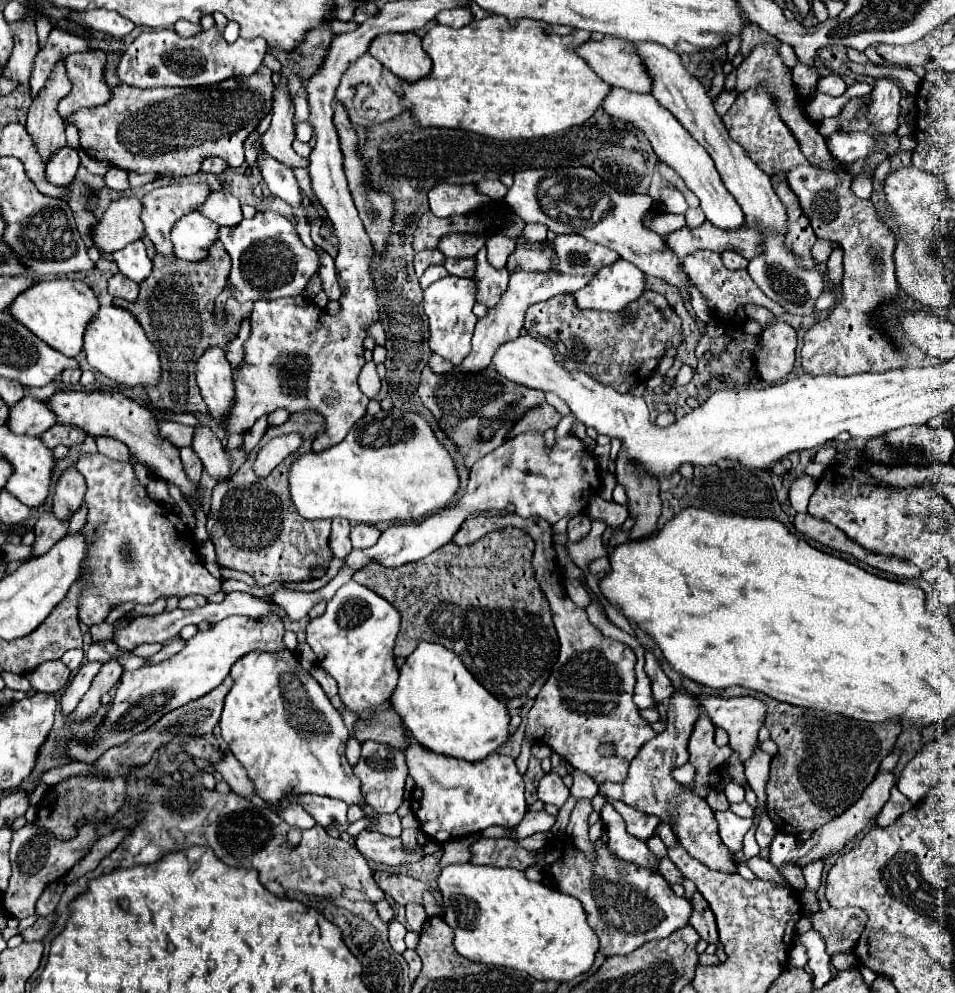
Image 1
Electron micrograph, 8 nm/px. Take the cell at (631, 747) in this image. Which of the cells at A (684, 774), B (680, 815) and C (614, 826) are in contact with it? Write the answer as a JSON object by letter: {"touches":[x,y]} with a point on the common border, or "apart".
{"A":"apart","B":{"touches":[629,765]},"C":"apart"}

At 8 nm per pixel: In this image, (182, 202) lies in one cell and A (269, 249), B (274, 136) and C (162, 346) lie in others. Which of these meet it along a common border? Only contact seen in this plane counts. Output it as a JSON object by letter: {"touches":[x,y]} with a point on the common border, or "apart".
{"A":"apart","B":"apart","C":{"touches":[164,254]}}

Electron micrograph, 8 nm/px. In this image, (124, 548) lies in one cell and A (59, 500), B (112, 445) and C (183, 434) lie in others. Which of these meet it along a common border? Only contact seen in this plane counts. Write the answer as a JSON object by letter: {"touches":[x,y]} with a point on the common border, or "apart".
{"A":{"touches":[84,478]},"B":{"touches":[114,459]},"C":"apart"}

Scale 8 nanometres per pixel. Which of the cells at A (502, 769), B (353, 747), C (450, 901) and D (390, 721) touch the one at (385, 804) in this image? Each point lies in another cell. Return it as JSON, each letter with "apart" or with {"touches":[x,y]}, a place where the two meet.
{"A":{"touches":[406,762]},"B":{"touches":[359,756]},"C":"apart","D":{"touches":[384,743]}}

